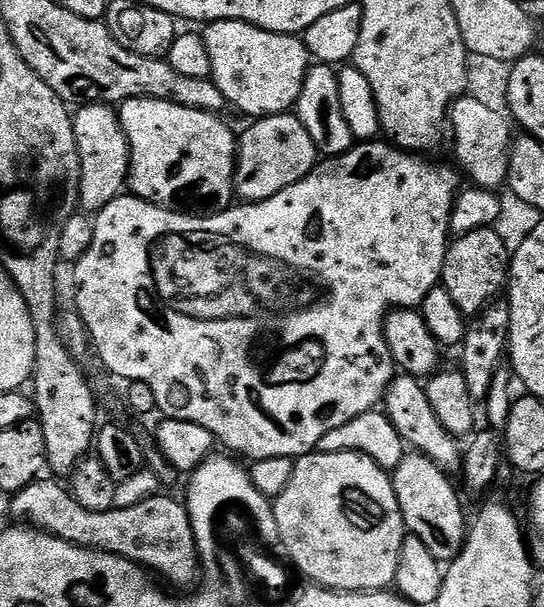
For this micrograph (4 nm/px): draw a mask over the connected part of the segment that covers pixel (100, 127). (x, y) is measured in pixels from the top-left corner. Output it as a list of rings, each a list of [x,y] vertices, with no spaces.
[[[82,104],[72,113],[75,142],[81,159],[81,186],[79,189],[79,208],[82,213],[96,214],[117,196],[122,195],[129,179],[129,139],[127,138],[121,117],[108,104]]]

